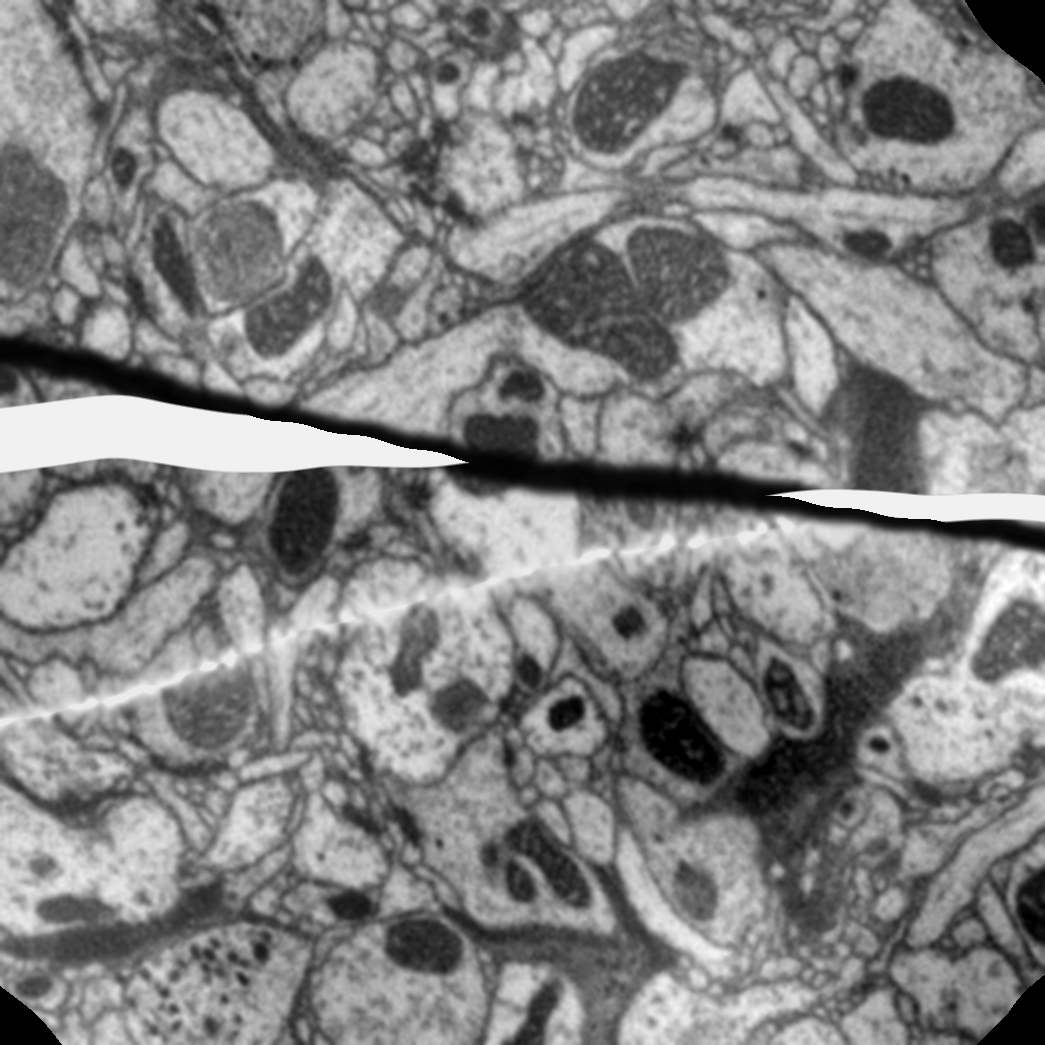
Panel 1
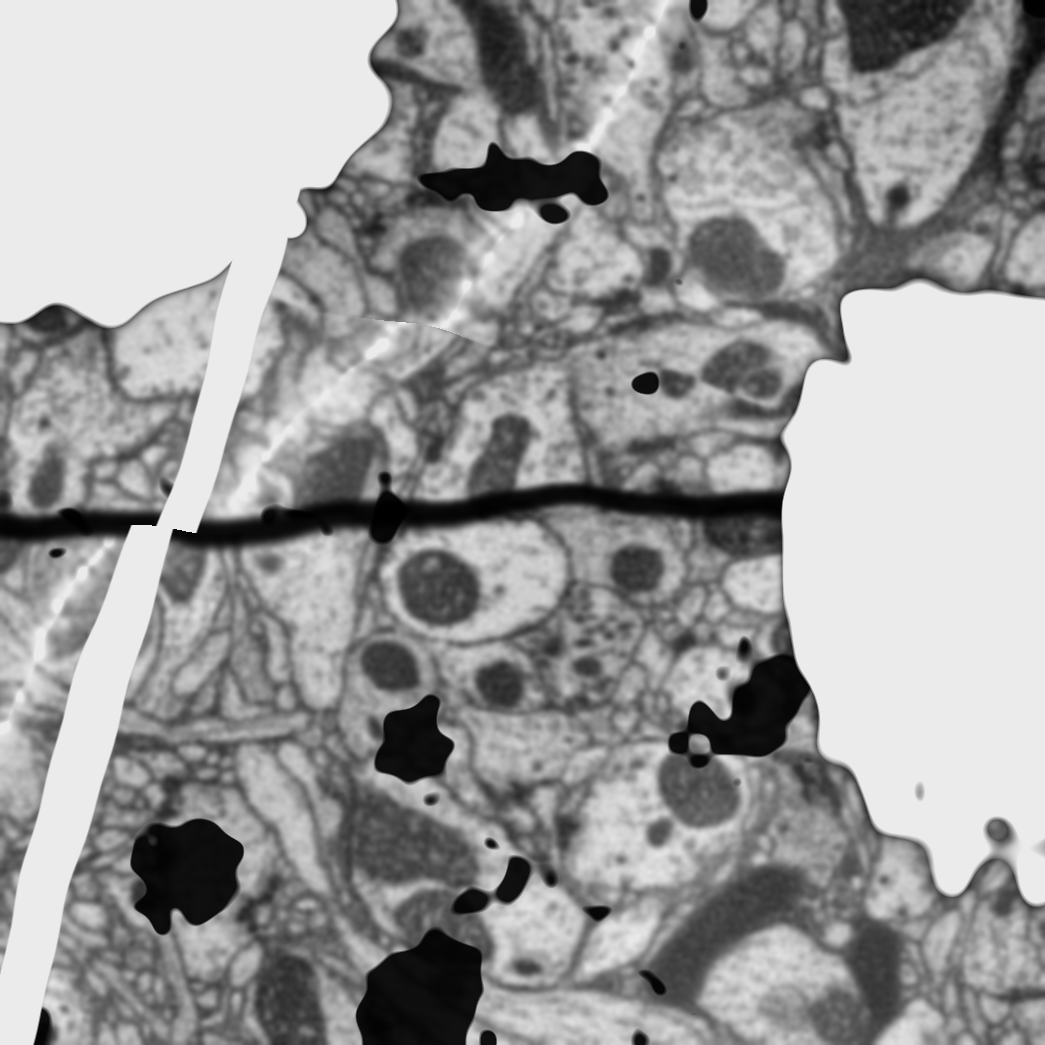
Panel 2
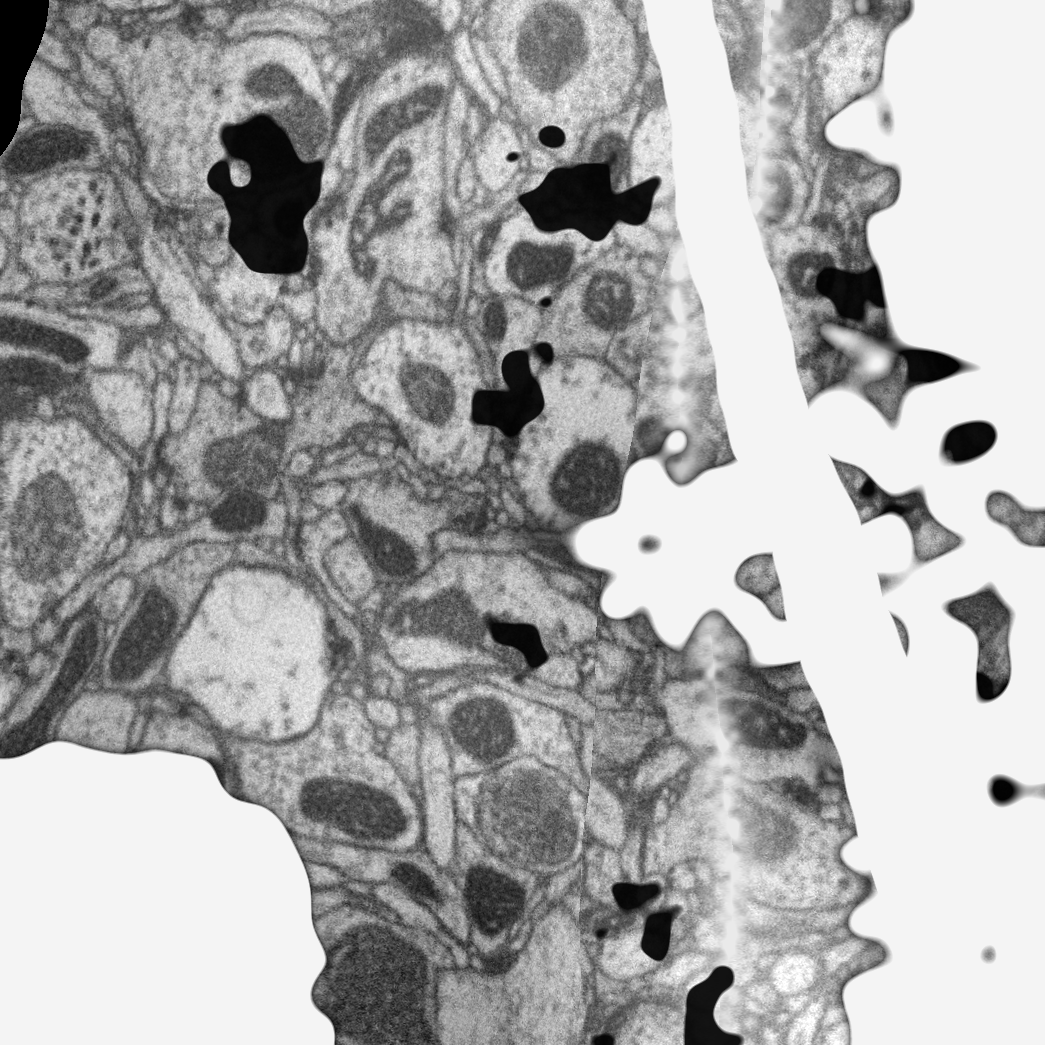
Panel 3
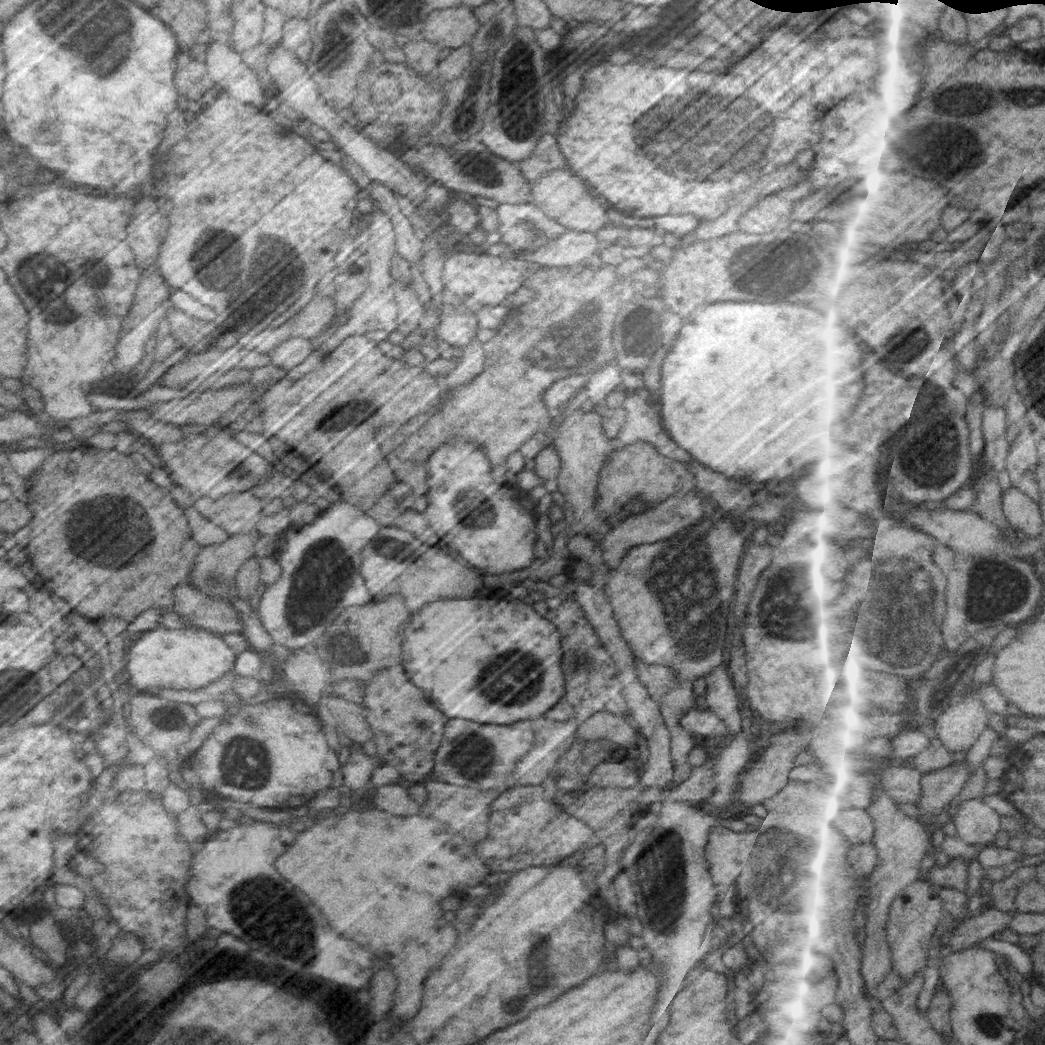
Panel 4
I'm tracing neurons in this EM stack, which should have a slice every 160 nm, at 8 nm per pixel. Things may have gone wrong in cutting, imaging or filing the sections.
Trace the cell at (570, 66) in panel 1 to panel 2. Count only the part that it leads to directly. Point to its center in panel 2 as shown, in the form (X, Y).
(242, 969)

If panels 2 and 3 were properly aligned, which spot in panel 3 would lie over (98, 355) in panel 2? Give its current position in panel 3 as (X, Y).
(255, 741)

